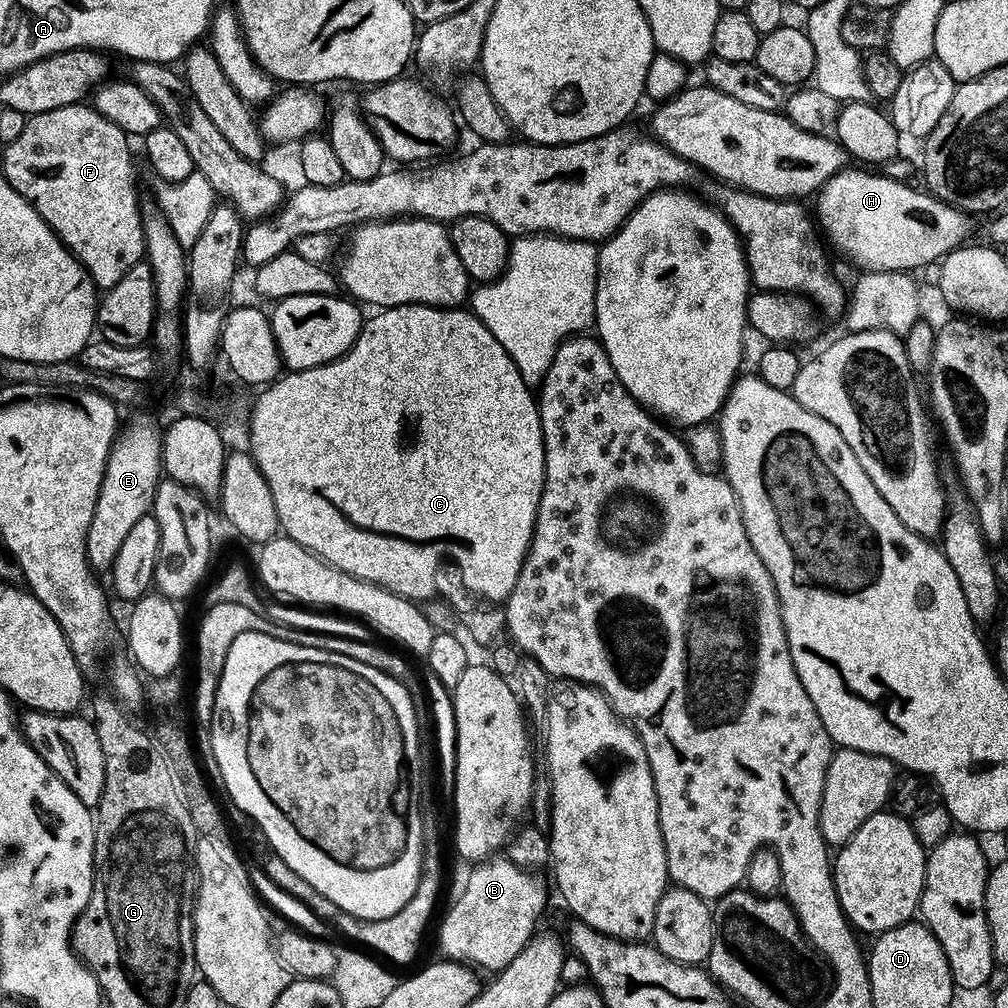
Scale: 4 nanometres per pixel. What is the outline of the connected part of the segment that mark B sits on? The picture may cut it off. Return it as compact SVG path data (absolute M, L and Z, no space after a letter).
M489 858L473 868L460 897L440 924L441 953L447 959L496 974L518 958L537 931L536 923L548 904L548 888L535 871L514 866L507 858Z

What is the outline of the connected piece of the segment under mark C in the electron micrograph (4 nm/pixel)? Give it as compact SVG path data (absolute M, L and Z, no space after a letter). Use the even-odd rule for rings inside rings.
M403 304L377 311L363 321L354 346L334 362L310 370L289 371L272 381L250 408L249 442L252 461L270 486L283 535L332 564L338 570L413 602L433 599L436 571L449 560L464 575L464 584L484 602L504 602L518 582L522 562L534 534L538 506L544 489L544 435L538 400L523 381L510 354L483 322L467 307L435 308Z

